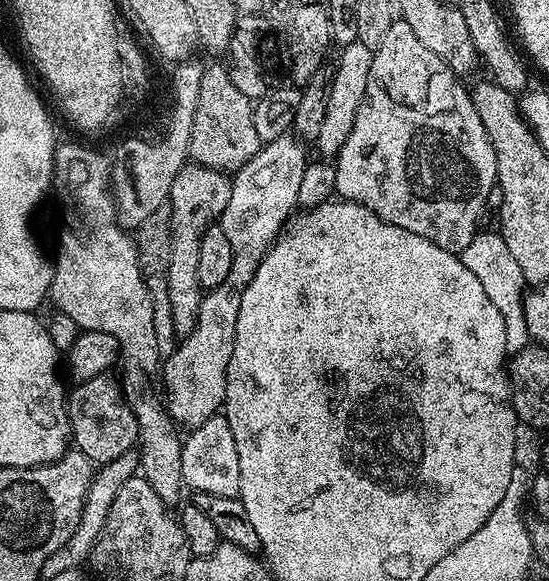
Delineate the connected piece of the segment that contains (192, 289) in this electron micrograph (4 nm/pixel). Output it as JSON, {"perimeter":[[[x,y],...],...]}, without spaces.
{"perimeter":[[[186,162],[175,174],[175,182],[171,182],[167,201],[171,210],[171,262],[164,276],[171,298],[173,330],[178,337],[189,336],[197,321],[203,295],[199,282],[199,242],[205,231],[220,221],[223,210],[227,210],[232,185],[226,173],[192,162]]]}

